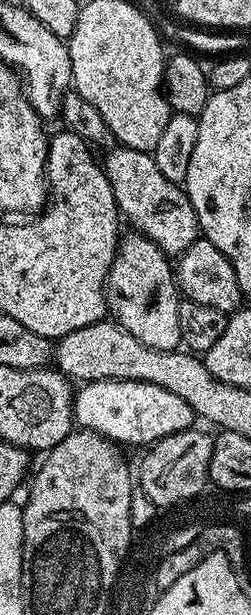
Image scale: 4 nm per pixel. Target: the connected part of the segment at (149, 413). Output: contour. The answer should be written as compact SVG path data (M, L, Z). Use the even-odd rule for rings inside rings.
M87 382L73 395L73 421L80 429L101 434L122 447L145 448L158 438L190 429L194 425L195 415L187 400L179 400L175 392L167 392L167 388L159 388L155 384Z

